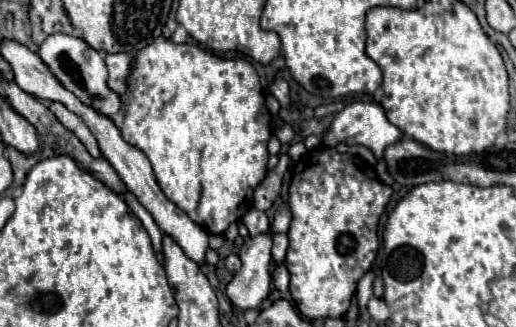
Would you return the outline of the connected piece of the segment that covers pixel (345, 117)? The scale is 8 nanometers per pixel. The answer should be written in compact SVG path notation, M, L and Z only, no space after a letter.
M354 102L354 104L348 104L342 112L338 112L330 124L330 128L322 134L322 146L326 148L336 148L338 144L360 144L360 146L366 146L372 150L372 154L376 158L382 158L382 152L386 146L402 140L404 134L394 128L394 124L390 124L386 120L386 112L380 104L376 102Z

